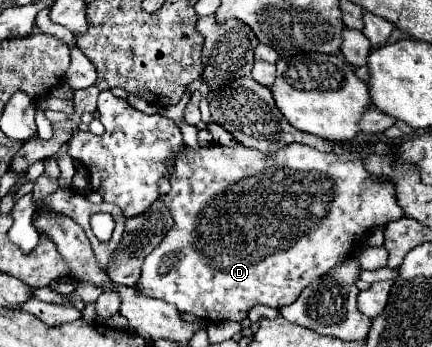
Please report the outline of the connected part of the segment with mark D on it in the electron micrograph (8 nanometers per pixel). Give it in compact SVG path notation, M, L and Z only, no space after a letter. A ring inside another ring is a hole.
M207 145L207 147L199 147L199 149L189 149L189 147L181 147L177 159L175 159L175 169L173 175L169 179L171 183L171 191L165 195L165 205L173 215L173 227L169 229L169 233L165 235L165 239L161 241L161 245L145 257L143 263L143 271L141 271L141 279L137 283L137 291L145 297L155 297L155 299L163 299L171 305L175 305L181 313L191 313L199 319L205 321L243 321L249 313L249 309L253 309L255 305L267 305L273 309L281 309L285 305L291 305L303 291L303 287L307 287L307 283L321 279L323 275L327 275L327 271L331 267L335 267L335 263L339 263L339 259L343 259L343 255L349 255L349 251L355 249L357 241L365 235L365 231L379 227L379 225L387 225L399 217L403 217L401 207L395 201L395 185L387 183L383 179L375 179L365 167L363 167L363 159L359 159L359 155L355 153L345 153L345 155L335 155L335 153L321 153L315 151L307 145L289 145L283 147L275 153L259 153L259 151L251 151L249 147L223 147L223 145Z

